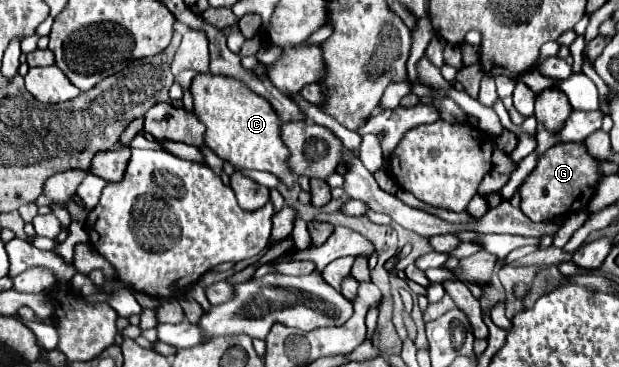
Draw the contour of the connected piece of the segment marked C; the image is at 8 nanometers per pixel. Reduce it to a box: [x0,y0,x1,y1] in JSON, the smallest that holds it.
[191,74,295,188]

